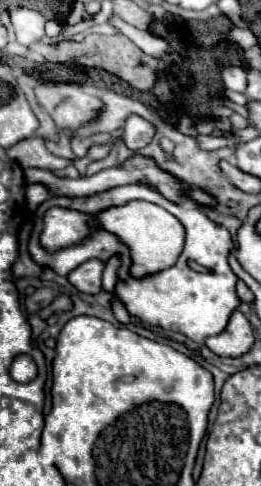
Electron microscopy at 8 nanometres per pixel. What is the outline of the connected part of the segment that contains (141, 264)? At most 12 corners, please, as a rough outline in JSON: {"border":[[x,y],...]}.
{"border":[[131,201],[95,217],[127,243],[131,275],[171,267],[183,225],[159,205]]}

